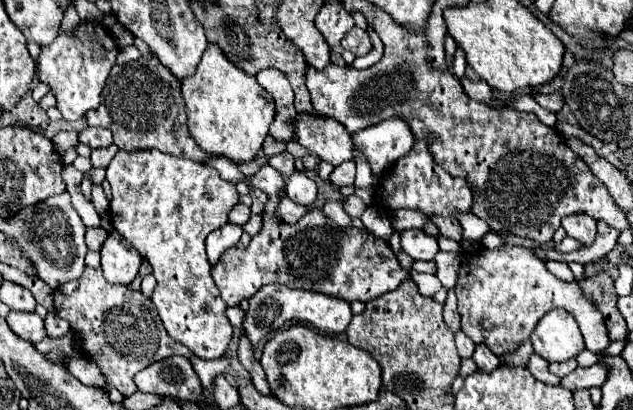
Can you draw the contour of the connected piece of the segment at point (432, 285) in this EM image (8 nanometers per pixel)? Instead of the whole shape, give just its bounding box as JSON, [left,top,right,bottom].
[412,272,442,296]

